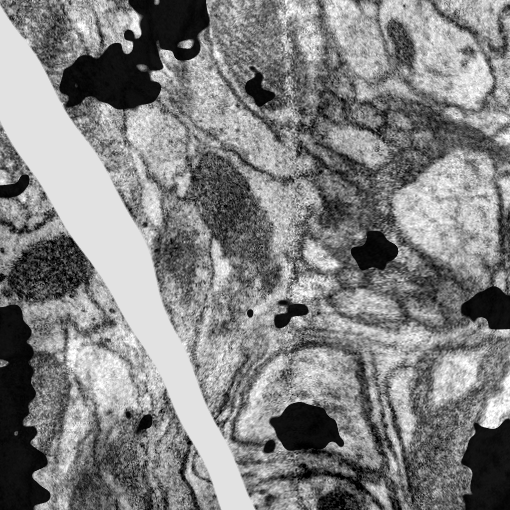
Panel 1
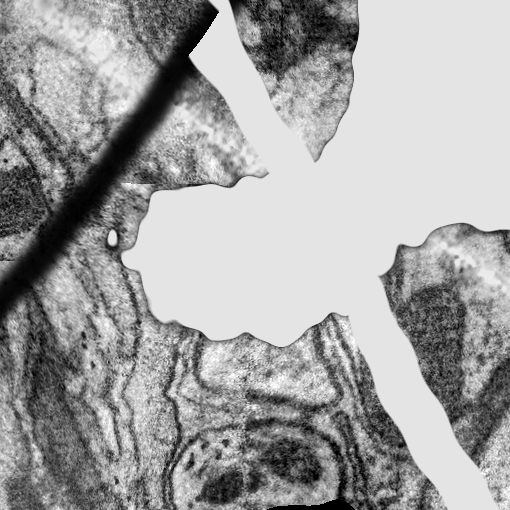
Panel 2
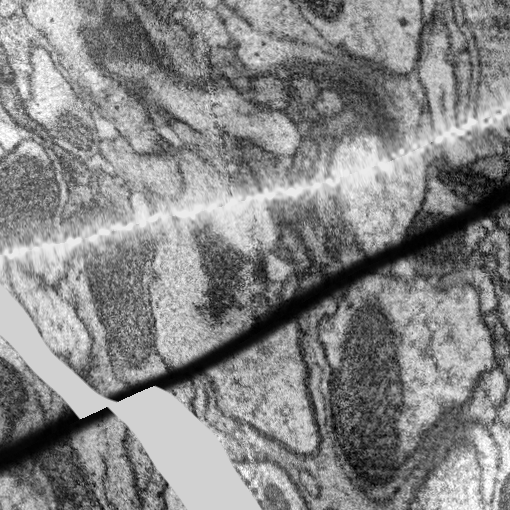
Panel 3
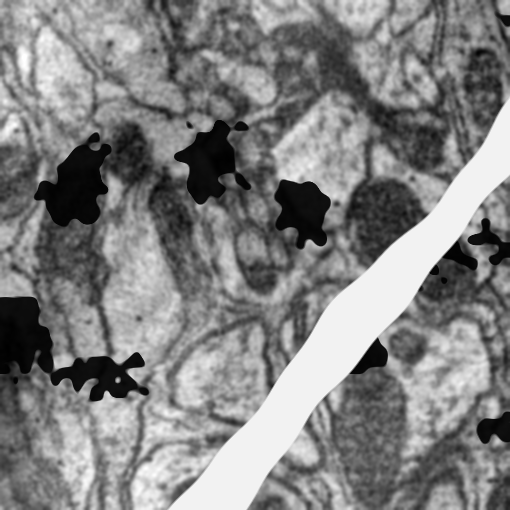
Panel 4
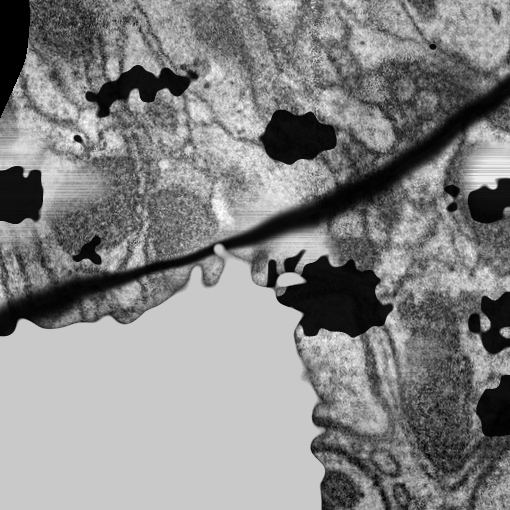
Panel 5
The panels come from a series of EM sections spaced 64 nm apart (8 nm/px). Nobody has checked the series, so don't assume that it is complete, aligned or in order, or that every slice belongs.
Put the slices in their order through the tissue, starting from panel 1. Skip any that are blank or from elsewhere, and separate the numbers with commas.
1, 2, 4, 5, 3

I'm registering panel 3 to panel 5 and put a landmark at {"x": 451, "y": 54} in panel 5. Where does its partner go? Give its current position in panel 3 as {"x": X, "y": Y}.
{"x": 359, "y": 67}

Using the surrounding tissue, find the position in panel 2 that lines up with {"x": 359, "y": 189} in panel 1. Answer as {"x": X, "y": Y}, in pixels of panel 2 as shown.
{"x": 207, "y": 92}

